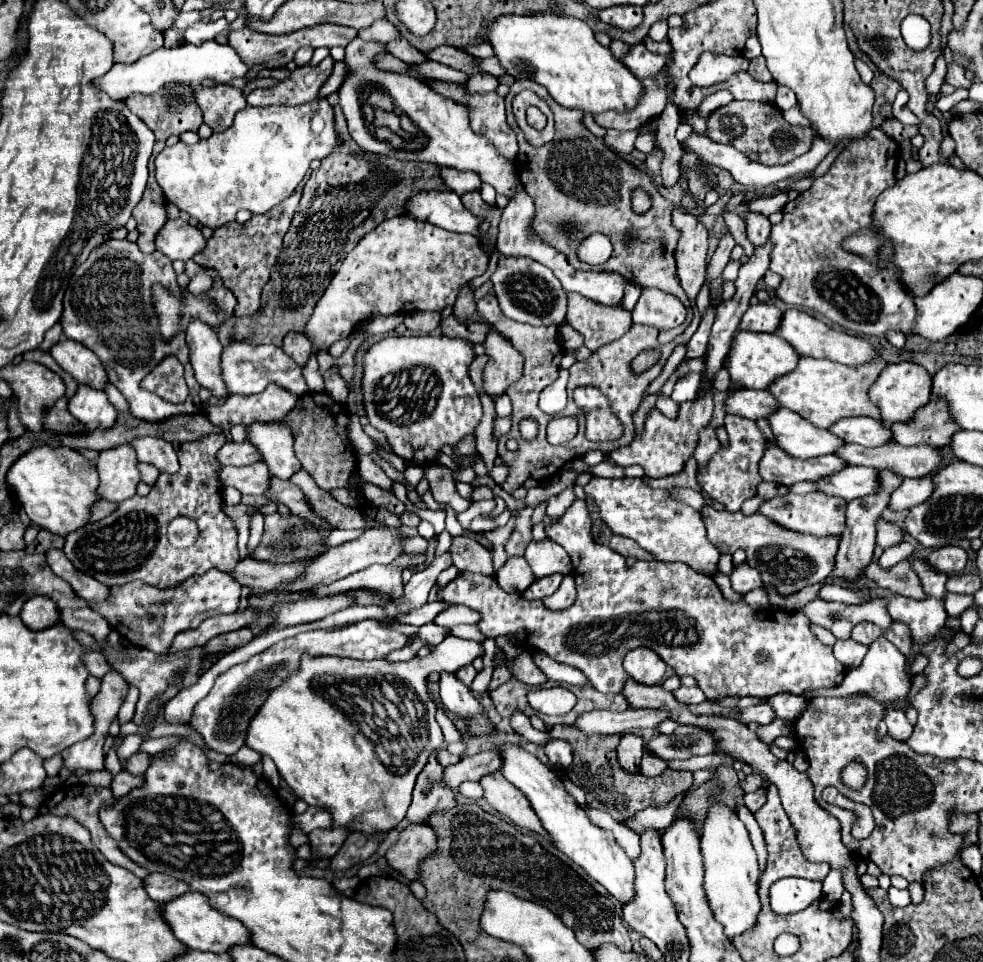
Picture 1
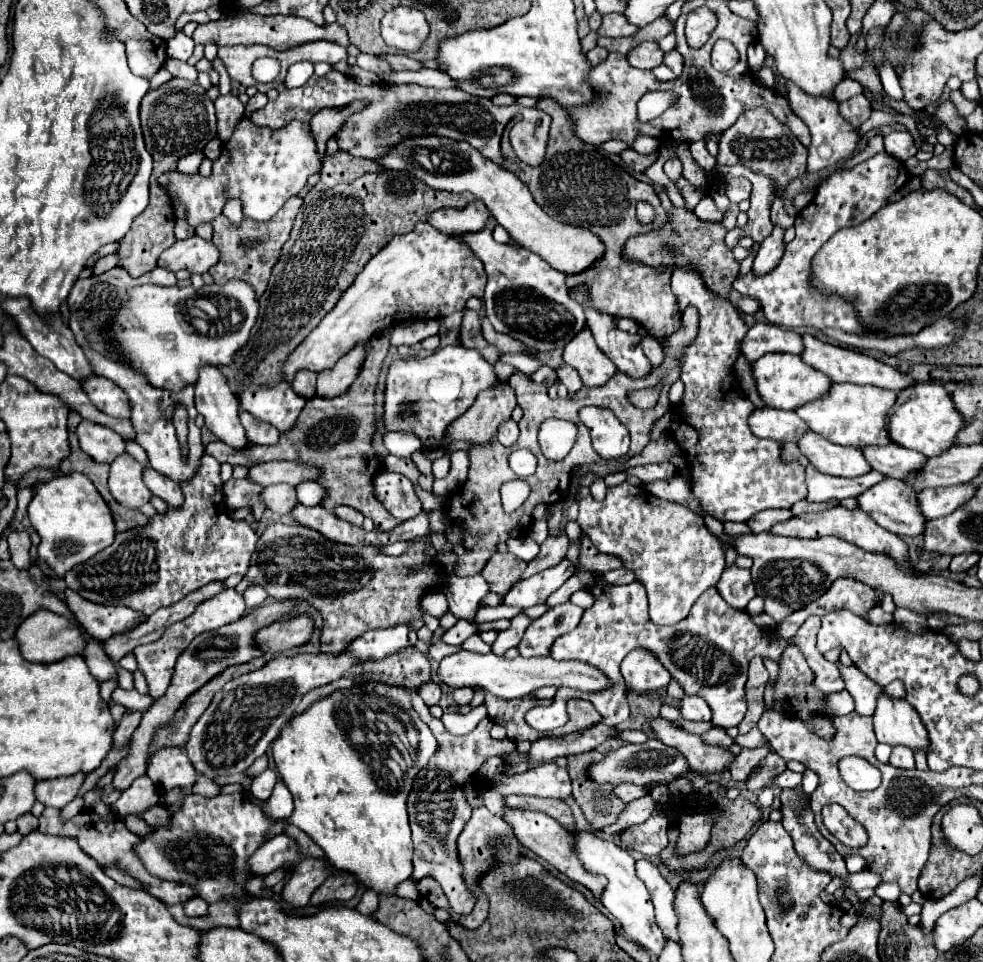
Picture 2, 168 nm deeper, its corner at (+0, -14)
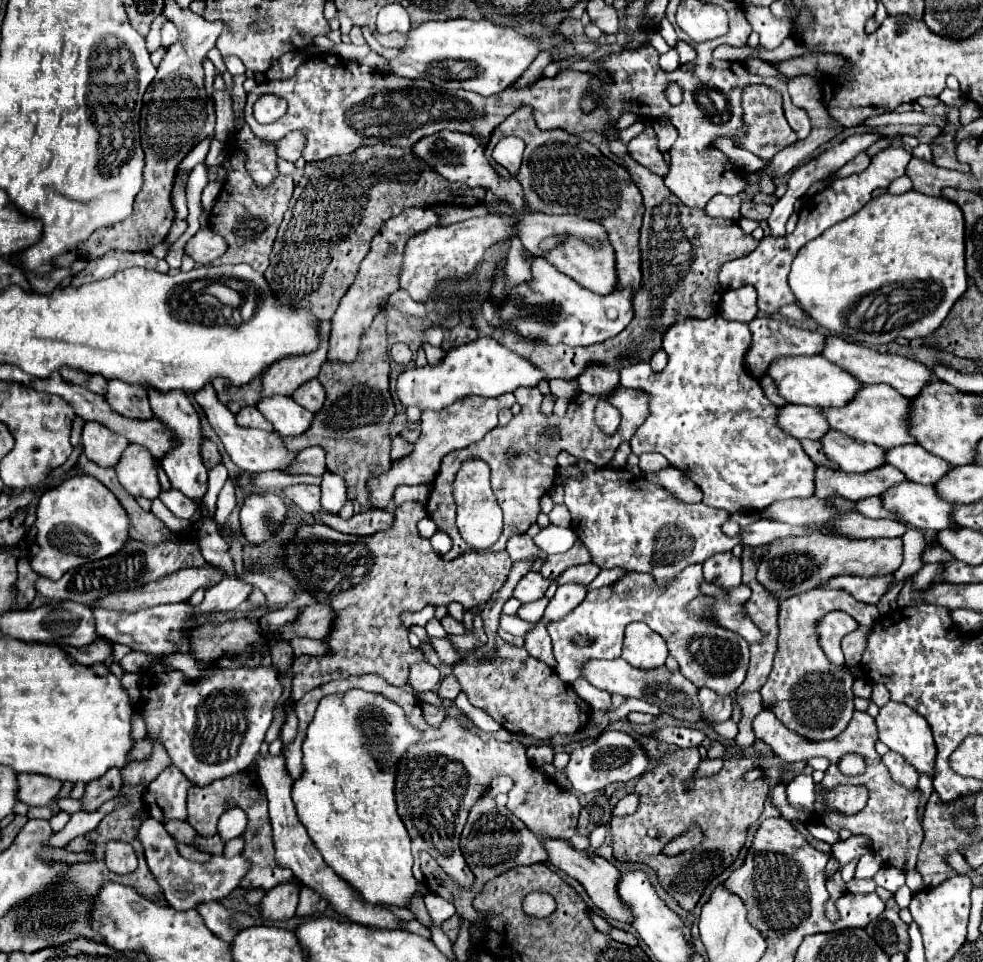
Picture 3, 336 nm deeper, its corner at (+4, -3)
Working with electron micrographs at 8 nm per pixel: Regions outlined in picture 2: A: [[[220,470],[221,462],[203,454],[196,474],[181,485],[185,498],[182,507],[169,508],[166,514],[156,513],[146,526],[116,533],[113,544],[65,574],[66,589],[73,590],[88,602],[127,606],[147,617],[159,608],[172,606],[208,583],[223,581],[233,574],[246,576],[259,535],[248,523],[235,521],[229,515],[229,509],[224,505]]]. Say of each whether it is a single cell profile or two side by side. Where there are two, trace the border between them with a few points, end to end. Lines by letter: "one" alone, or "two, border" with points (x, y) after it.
A: one

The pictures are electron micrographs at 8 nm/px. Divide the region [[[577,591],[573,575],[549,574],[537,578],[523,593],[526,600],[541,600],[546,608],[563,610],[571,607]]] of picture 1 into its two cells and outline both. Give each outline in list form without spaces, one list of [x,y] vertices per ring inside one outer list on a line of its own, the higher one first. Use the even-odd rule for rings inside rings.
[[[558,573],[537,578],[524,591],[524,599],[542,601],[546,596],[550,596],[558,590],[558,587],[560,587],[560,583],[562,582],[562,578],[563,575]]]
[[[563,575],[562,582],[558,590],[550,596],[542,599],[546,608],[552,610],[563,610],[564,608],[571,607],[576,598],[577,591],[573,575]]]

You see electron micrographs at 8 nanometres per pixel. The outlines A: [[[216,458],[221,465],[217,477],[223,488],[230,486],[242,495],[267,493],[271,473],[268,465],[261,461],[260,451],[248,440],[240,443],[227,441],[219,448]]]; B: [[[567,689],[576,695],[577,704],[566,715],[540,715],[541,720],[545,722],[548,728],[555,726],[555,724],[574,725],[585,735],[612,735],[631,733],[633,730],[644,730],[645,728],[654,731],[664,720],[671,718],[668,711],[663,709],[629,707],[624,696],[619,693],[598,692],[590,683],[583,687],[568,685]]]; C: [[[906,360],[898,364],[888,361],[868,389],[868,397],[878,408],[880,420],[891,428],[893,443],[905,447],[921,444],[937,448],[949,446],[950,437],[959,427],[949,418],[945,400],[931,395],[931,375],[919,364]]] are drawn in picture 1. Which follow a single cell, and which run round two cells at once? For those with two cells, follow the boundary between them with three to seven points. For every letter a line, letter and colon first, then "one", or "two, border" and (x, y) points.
A: two, border (260, 461), (242, 466), (221, 465)
B: two, border (628, 706), (622, 711), (593, 709), (582, 713), (573, 724)
C: two, border (932, 396), (907, 420), (895, 421), (889, 425)

